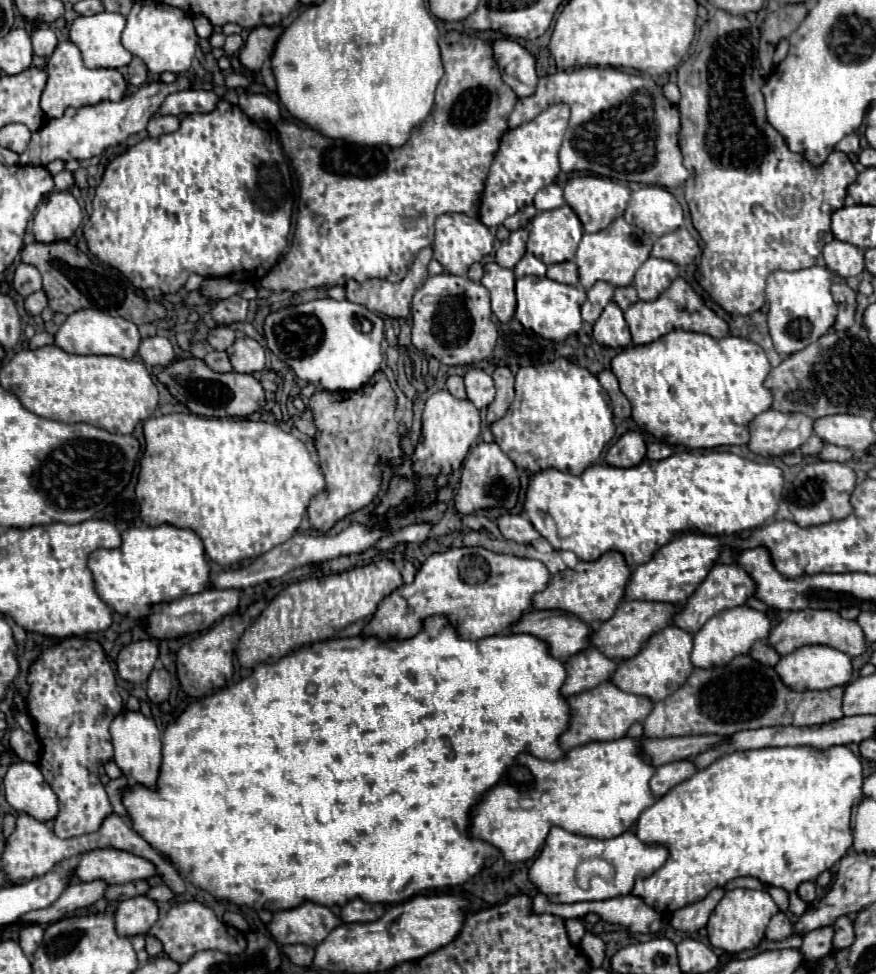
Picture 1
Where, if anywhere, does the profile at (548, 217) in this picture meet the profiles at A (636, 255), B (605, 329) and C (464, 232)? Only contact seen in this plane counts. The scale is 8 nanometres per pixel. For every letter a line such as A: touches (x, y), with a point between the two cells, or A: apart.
A: touches (576, 250)
B: apart
C: apart

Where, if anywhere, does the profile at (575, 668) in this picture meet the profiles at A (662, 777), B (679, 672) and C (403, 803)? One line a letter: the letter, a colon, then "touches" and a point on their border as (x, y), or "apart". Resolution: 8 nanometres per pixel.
A: apart
B: touches (613, 671)
C: touches (563, 681)

